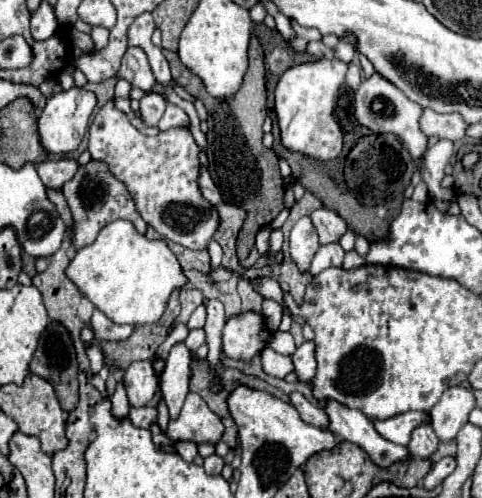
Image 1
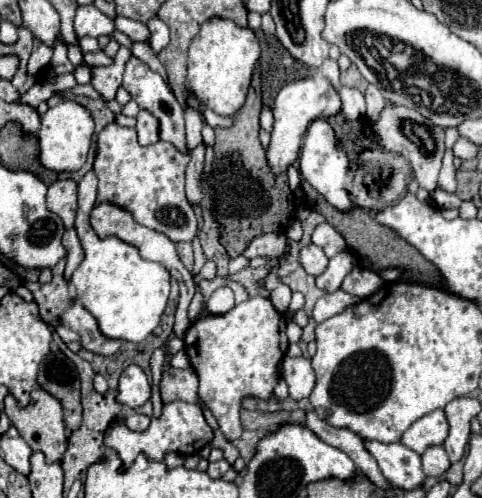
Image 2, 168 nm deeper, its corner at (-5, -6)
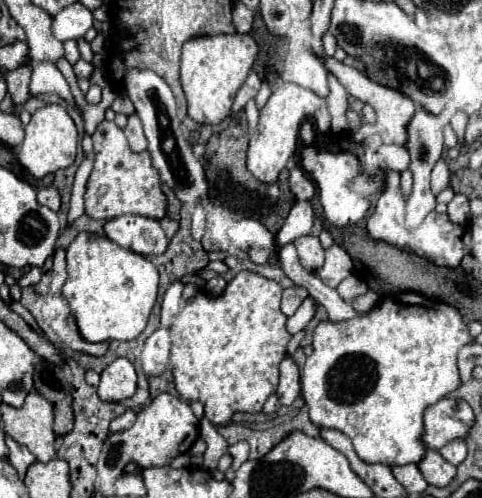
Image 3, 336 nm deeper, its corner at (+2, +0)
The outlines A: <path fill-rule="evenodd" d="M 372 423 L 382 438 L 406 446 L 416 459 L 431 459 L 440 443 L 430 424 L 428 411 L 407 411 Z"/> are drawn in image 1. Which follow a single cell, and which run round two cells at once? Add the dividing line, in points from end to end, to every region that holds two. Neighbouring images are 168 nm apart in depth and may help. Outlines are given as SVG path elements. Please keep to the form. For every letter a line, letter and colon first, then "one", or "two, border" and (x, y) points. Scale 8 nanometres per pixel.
A: two, border (427, 414), (421, 423), (411, 431), (406, 445)

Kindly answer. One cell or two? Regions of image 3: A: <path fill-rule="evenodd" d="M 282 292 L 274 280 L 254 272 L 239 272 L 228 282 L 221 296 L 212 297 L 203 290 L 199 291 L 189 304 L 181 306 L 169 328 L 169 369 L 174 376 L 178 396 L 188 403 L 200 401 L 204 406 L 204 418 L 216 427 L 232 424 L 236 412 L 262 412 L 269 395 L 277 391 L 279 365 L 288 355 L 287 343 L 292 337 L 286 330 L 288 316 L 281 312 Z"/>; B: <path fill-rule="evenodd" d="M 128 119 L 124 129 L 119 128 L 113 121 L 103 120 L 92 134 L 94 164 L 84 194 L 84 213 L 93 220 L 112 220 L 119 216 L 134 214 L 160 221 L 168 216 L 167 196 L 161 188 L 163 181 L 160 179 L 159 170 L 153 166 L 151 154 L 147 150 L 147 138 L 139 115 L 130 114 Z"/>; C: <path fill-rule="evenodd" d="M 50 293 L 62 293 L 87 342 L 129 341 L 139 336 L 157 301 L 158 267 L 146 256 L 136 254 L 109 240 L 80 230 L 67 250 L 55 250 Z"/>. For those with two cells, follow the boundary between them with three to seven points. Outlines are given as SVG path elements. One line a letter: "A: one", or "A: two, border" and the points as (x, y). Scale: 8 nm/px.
A: one
B: two, border (124, 129), (123, 132), (127, 143), (134, 151), (146, 149)
C: two, border (66, 250), (66, 277), (61, 288), (62, 292)

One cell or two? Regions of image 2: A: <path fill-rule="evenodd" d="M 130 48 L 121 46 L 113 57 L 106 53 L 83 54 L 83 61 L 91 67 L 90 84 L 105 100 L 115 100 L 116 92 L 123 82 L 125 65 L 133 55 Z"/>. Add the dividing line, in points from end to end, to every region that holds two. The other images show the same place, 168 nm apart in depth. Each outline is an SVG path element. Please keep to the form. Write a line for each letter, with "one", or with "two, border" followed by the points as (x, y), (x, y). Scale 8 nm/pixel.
A: two, border (113, 57), (110, 64), (91, 67)

